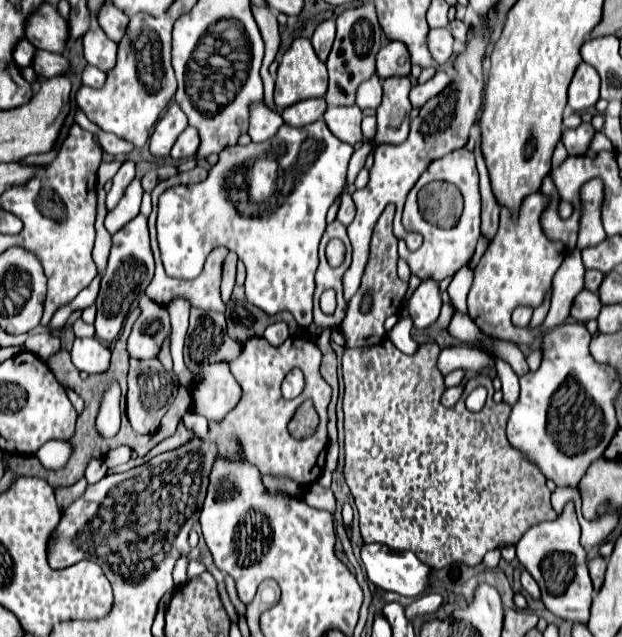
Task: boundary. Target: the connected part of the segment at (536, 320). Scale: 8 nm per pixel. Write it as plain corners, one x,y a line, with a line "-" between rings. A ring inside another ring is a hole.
550,289
550,291
546,293
545,299
543,303
540,305
540,307
537,307
536,309
534,309
532,319
527,326
529,329
538,327
538,325
540,325
544,321
550,307
550,300
552,297
550,293
552,293
552,289

